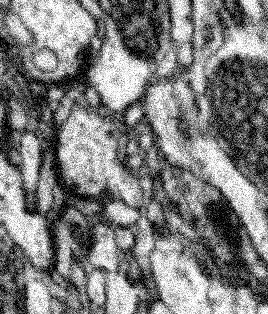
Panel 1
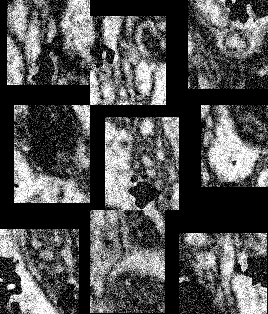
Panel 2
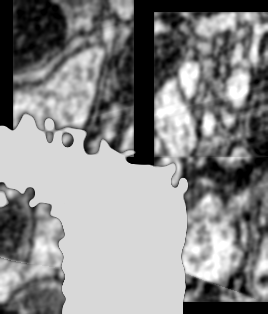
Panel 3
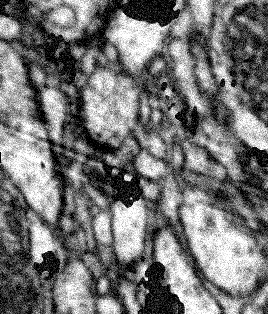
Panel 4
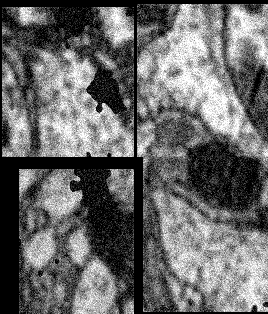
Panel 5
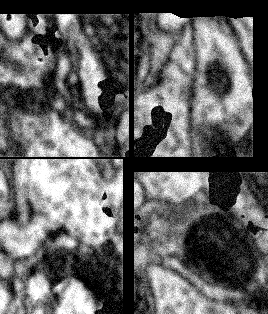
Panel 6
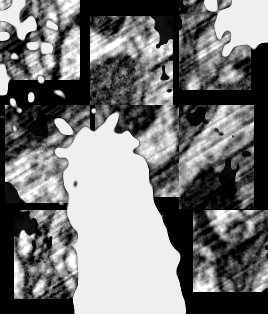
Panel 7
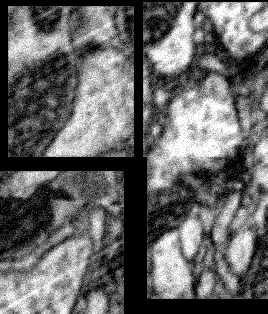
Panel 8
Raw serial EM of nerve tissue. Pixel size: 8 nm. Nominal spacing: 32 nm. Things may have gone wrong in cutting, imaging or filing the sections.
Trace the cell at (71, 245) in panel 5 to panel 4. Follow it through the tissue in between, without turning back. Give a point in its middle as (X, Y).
(103, 223)

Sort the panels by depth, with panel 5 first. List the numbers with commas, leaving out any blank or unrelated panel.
5, 6, 3, 8, 7, 2, 1, 4

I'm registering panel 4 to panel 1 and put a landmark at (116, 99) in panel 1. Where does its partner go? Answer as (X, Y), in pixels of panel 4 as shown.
(136, 53)

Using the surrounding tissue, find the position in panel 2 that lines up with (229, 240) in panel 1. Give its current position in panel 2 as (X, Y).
(58, 132)

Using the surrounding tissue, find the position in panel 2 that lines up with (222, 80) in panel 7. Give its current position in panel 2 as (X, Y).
(199, 244)

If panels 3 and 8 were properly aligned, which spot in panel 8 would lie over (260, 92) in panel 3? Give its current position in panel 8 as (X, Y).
(261, 256)

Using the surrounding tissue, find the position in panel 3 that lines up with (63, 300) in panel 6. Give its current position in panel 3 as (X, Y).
(185, 105)

